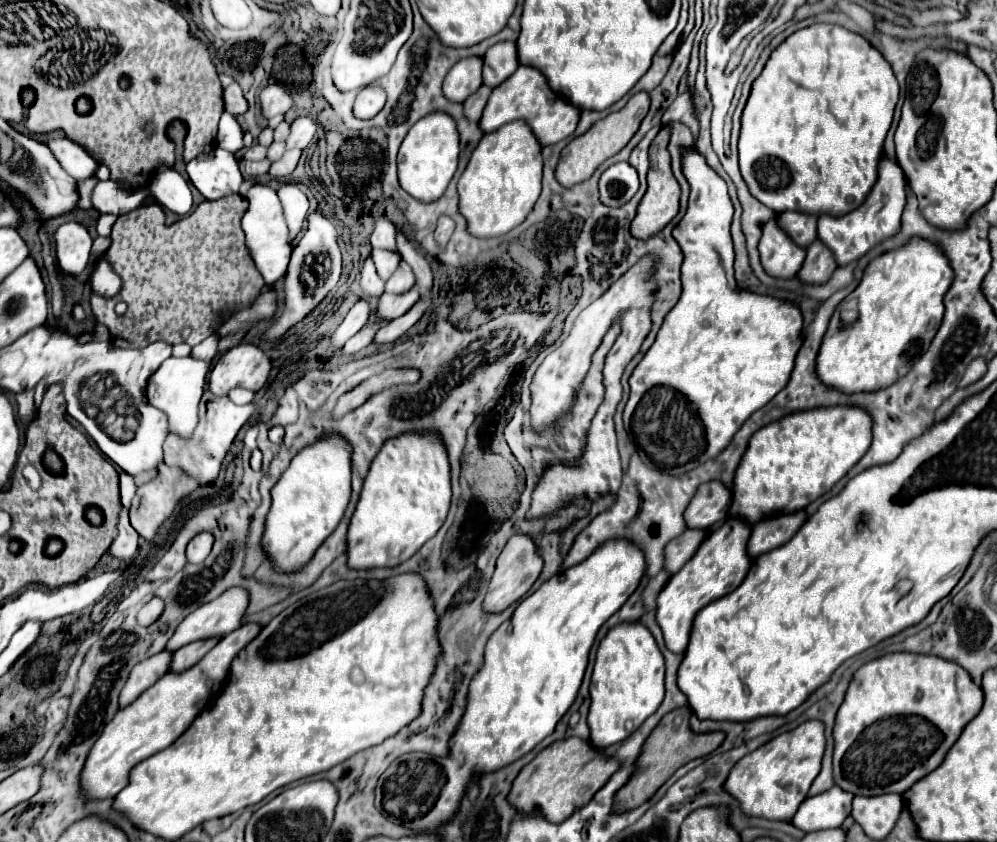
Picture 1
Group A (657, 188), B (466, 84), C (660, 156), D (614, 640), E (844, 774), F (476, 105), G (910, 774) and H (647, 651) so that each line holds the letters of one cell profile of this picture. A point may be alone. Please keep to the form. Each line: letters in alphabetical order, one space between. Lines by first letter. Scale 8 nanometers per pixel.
A C
B
D H
E G
F

